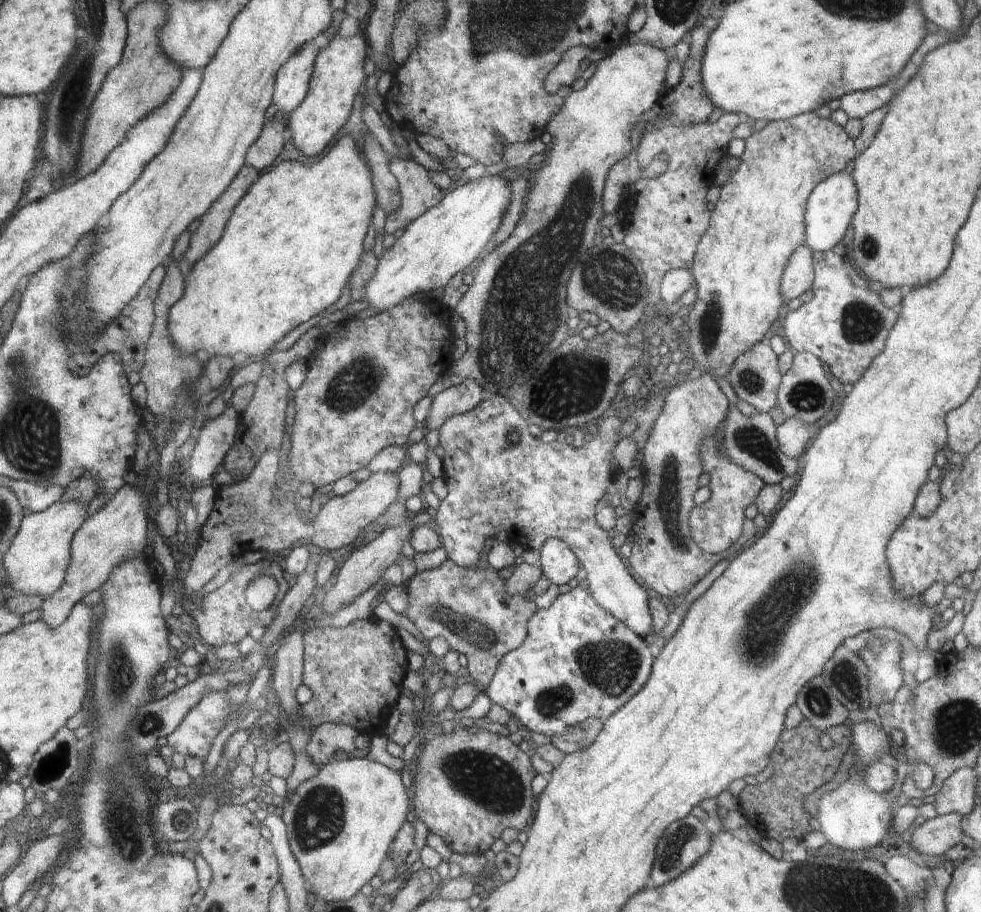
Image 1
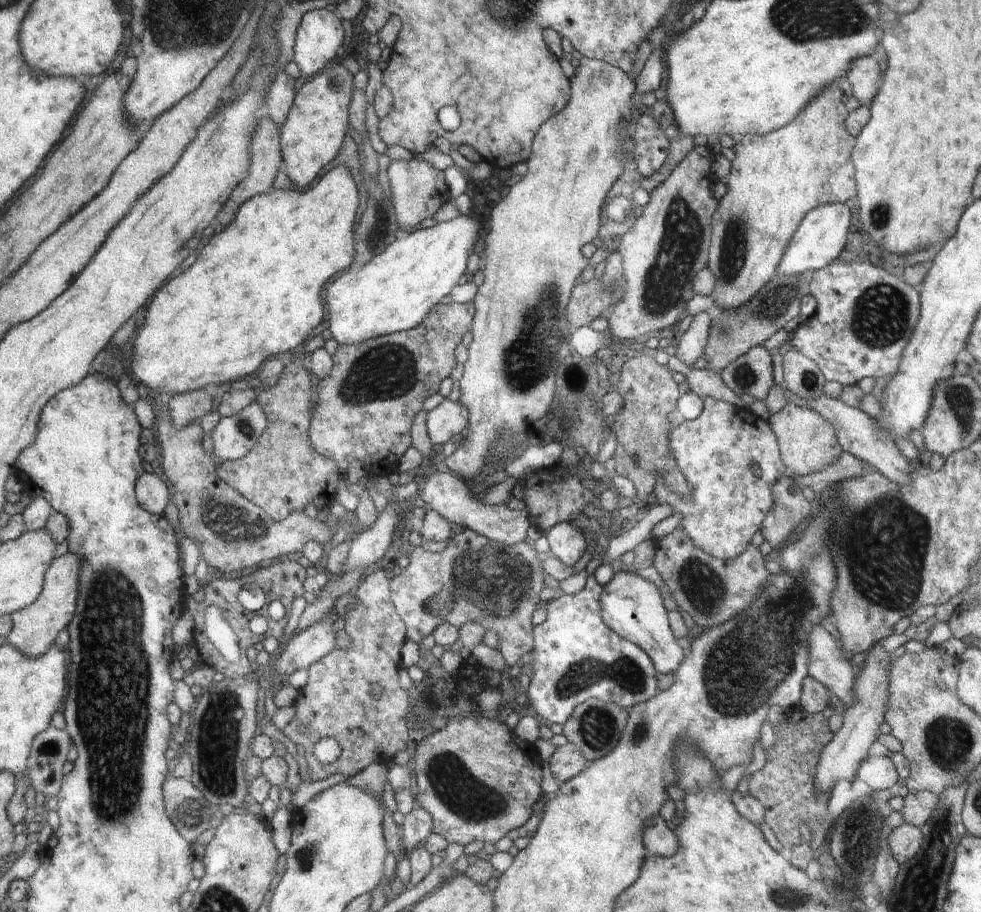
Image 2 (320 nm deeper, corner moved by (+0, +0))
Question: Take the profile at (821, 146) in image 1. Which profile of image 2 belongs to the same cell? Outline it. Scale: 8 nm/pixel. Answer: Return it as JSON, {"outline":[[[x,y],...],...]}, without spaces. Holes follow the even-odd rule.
{"outline":[[[840,78],[832,81],[828,86],[825,86],[819,93],[816,93],[808,104],[801,108],[799,113],[796,113],[794,119],[787,124],[786,127],[779,128],[774,132],[765,135],[741,135],[737,137],[737,143],[733,148],[735,151],[735,158],[731,161],[731,169],[728,175],[727,192],[720,199],[719,210],[716,211],[716,216],[711,220],[711,246],[709,252],[708,268],[714,273],[716,277],[716,284],[713,293],[710,295],[717,300],[718,309],[736,308],[741,304],[748,302],[765,284],[778,272],[778,266],[783,260],[784,254],[790,244],[792,235],[798,230],[799,224],[813,209],[829,205],[832,203],[848,202],[850,198],[857,196],[857,184],[855,183],[855,168],[851,157],[855,145],[855,137],[850,136],[845,127],[845,120],[849,112],[846,110],[846,105],[842,102],[843,91],[840,88]]]}

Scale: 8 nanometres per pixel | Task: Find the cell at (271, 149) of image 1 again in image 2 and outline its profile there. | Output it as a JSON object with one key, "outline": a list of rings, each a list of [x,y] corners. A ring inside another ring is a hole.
{"outline":[[[286,71],[280,73],[267,90],[264,102],[265,107],[262,110],[263,114],[266,117],[270,117],[281,127],[286,122],[287,114],[292,108],[297,90],[296,79],[290,77]]]}

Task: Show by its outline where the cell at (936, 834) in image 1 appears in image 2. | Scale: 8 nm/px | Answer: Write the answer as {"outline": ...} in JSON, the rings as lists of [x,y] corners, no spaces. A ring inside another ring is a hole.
{"outline":[[[905,822],[890,830],[887,843],[892,856],[901,865],[913,857],[922,841],[923,832],[921,829]]]}

